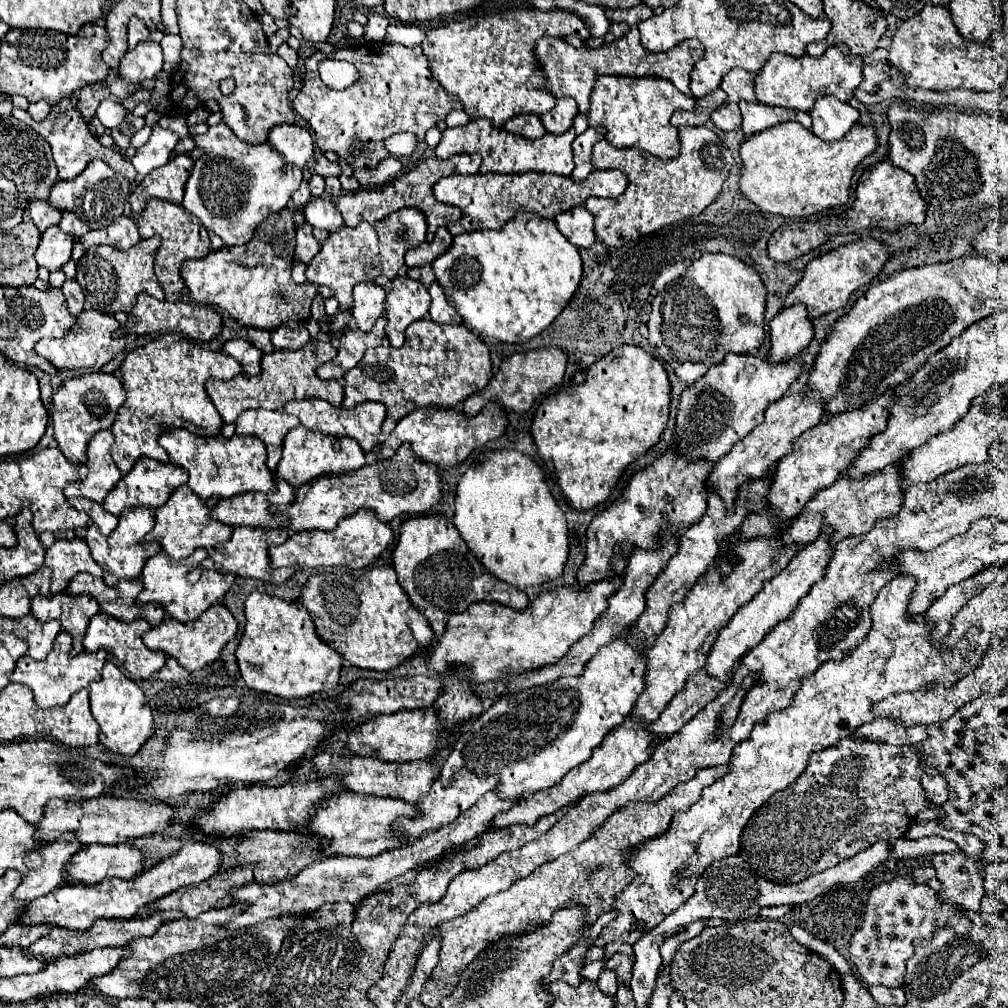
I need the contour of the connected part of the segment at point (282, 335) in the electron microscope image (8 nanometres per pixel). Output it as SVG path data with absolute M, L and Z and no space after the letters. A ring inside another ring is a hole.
M284 322L272 332L272 344L276 350L298 350L310 340L304 322Z

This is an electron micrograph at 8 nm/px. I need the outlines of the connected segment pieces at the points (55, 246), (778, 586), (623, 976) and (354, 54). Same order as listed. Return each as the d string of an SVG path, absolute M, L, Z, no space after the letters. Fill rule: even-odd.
M58 226L46 228L38 244L38 250L36 250L38 266L48 268L50 272L62 268L62 264L70 260L72 244L74 244L74 236L68 236Z
M822 534L820 540L814 540L812 544L806 544L792 560L790 564L772 580L768 580L762 588L762 592L758 592L750 604L742 606L734 618L728 622L728 626L724 630L720 630L718 640L714 642L708 660L706 660L706 670L710 676L716 676L718 680L726 680L726 674L734 668L734 664L738 662L738 658L742 658L748 650L752 650L756 644L760 644L760 640L768 634L768 630L772 630L778 622L786 620L796 604L810 592L812 584L818 582L824 576L824 568L832 558L832 548L828 544L828 536L830 534Z
M618 952L606 962L606 968L616 972L620 986L628 986L628 980L632 978L632 966L634 966L634 956L626 956Z
M366 42L364 46L350 48L350 56L346 56L346 60L350 60L360 74L350 90L334 90L322 84L318 76L318 62L326 58L326 54L316 52L304 60L304 84L294 98L292 108L314 130L316 146L322 152L336 152L340 158L348 160L354 170L374 168L380 160L388 158L390 152L384 148L384 140L398 132L412 132L418 138L414 154L402 158L404 166L412 166L426 152L426 130L436 126L452 108L456 108L454 102L458 100L448 96L448 92L444 92L444 88L440 88L434 80L422 46L406 48L388 42Z

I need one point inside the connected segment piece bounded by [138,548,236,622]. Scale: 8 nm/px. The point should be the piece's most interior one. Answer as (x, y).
(165, 582)

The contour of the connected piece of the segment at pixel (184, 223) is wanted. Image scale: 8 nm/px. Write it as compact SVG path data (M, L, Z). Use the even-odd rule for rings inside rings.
M152 198L146 202L146 208L138 216L136 224L142 238L150 238L156 234L162 238L162 244L156 252L154 270L156 270L162 290L166 294L178 294L184 288L184 280L180 276L180 264L188 258L202 258L210 252L210 240L208 240L206 228L200 224L200 220L196 220L196 216L192 218L190 212L184 212L182 206L176 206L172 202L164 202L158 198Z

